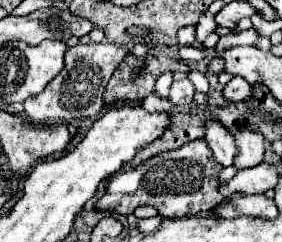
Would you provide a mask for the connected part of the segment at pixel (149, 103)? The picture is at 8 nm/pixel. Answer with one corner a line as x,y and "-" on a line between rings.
155,91
149,94
142,102
141,106
149,111
171,111
171,103
167,99
161,99
155,95

